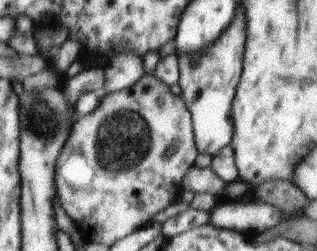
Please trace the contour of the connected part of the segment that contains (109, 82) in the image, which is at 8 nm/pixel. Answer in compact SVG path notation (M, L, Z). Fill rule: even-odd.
M124 50L118 56L112 56L112 60L103 68L104 90L103 92L116 92L132 86L142 75L142 57Z

